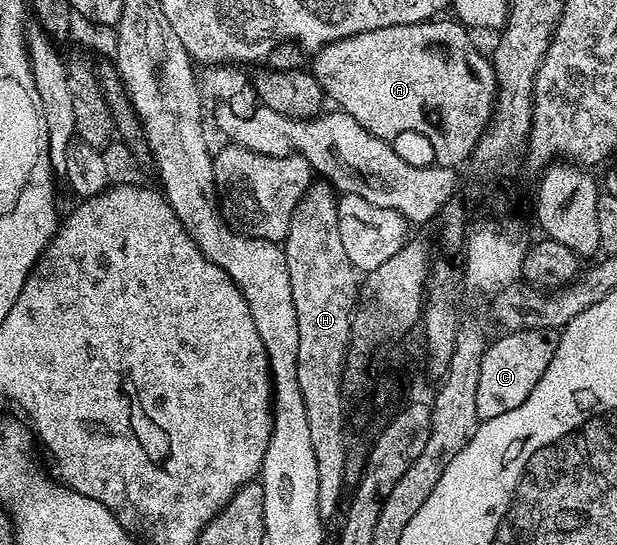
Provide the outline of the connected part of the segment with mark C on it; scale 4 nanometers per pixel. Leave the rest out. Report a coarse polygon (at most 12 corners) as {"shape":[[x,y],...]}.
{"shape":[[511,329],[487,345],[476,384],[479,419],[532,396],[558,330]]}

